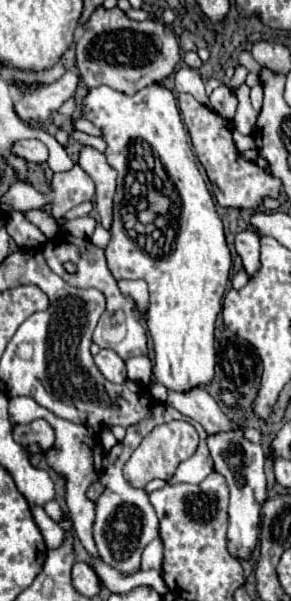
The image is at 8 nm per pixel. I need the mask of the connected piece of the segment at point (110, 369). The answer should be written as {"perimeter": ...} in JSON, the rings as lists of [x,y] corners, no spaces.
{"perimeter":[[[100,349],[94,361],[108,381],[114,381],[114,383],[126,381],[126,365],[112,349]]]}

